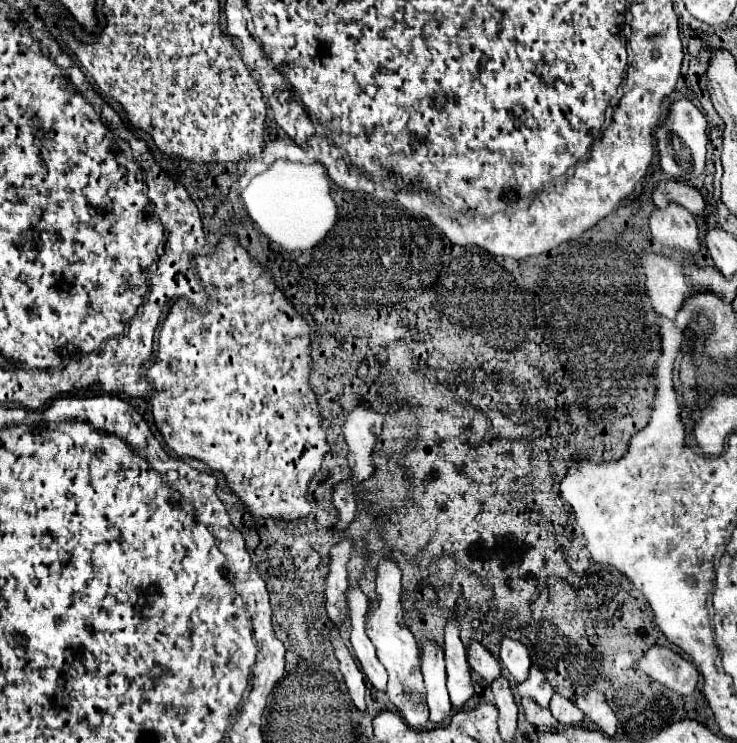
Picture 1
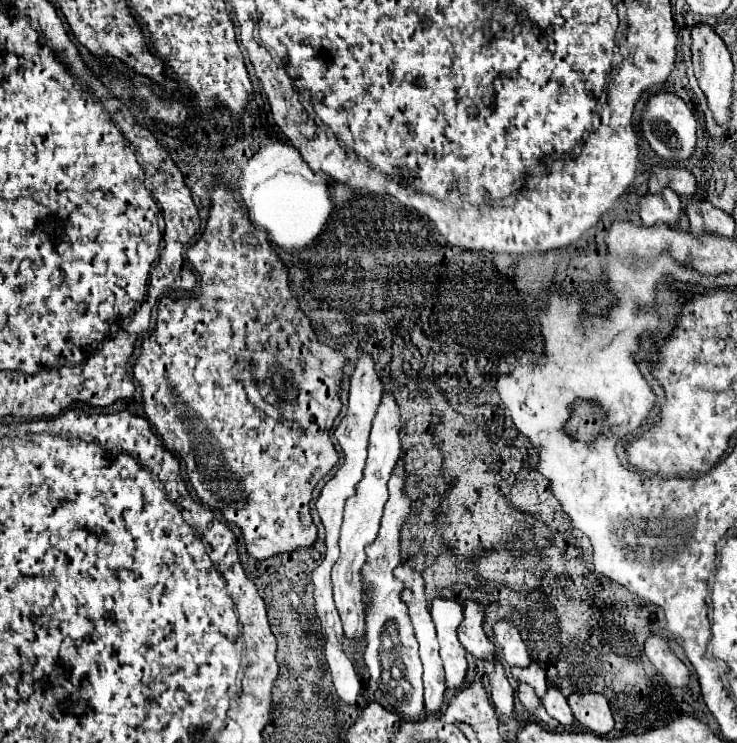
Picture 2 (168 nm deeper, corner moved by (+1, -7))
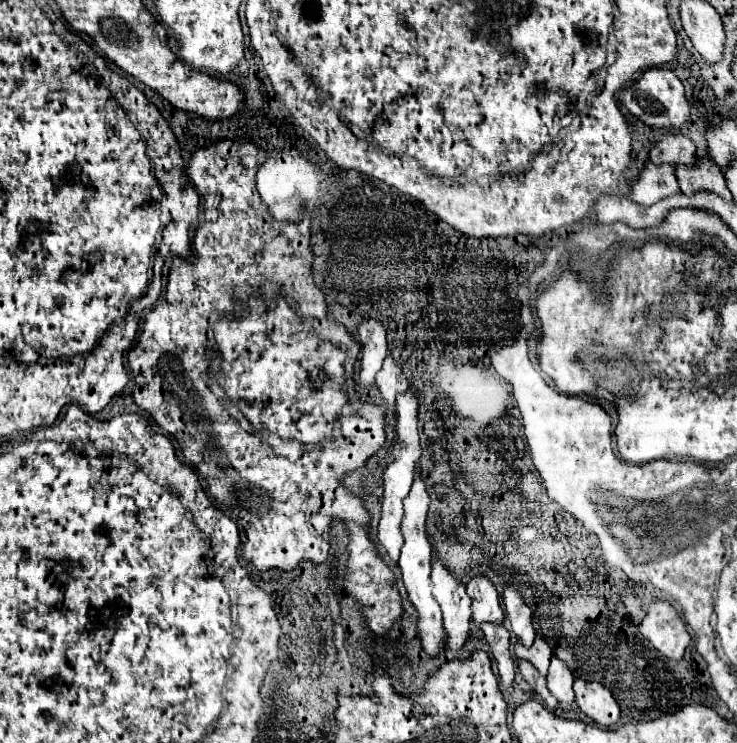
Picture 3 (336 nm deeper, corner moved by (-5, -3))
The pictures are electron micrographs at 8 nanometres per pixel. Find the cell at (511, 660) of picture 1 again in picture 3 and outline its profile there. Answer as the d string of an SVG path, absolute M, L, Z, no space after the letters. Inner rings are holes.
M512 587L504 589L504 607L506 607L506 619L510 623L510 631L514 633L514 639L524 647L530 647L536 639L536 633L532 629L532 611L522 601L516 589Z

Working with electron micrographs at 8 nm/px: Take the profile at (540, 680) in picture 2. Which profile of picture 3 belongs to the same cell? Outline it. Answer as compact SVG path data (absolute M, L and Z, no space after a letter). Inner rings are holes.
M538 637L530 649L522 649L522 645L516 643L514 653L516 653L518 659L524 659L524 661L532 663L538 669L538 673L542 673L546 677L548 663L550 663L550 657L552 657L552 649L548 647L548 643L544 639Z

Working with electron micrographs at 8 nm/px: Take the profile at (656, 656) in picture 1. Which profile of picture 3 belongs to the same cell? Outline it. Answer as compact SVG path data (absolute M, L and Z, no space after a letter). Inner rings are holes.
M656 601L650 605L644 621L640 623L640 633L670 661L680 661L690 645L684 621L668 601Z

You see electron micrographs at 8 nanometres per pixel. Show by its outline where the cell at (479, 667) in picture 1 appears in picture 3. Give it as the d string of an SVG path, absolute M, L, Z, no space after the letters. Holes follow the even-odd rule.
M474 577L466 585L472 599L472 619L476 625L482 623L504 623L504 613L498 603L498 591L486 577Z

